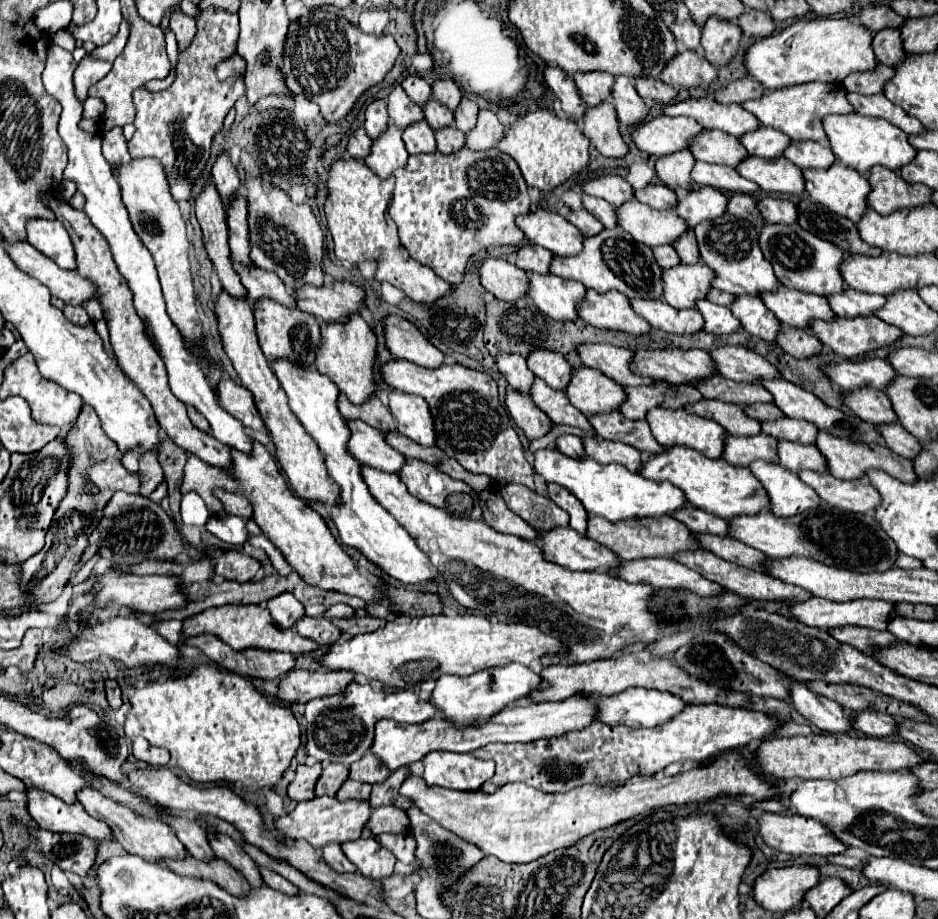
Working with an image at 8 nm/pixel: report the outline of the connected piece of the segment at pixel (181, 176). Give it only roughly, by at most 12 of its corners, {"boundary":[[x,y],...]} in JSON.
{"boundary":[[237,13],[197,15],[171,87],[133,93],[131,157],[161,159],[189,199],[213,135],[245,93]]}

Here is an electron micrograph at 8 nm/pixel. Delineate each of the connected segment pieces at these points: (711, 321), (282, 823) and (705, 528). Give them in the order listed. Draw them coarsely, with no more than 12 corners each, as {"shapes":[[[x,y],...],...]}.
{"shapes":[[[697,301],[703,329],[729,335],[741,329],[729,307]],[[301,801],[275,825],[315,849],[359,839],[369,801]],[[693,505],[671,517],[693,533],[729,535],[729,523]]]}

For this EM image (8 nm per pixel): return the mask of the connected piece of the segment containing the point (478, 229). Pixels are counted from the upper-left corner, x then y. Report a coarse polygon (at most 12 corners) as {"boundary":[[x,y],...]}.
{"boundary":[[495,147],[411,155],[389,215],[451,285],[519,245],[529,187]]}

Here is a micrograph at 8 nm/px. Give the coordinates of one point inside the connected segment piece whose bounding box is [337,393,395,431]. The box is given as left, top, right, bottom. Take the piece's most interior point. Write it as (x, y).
(373, 412)

